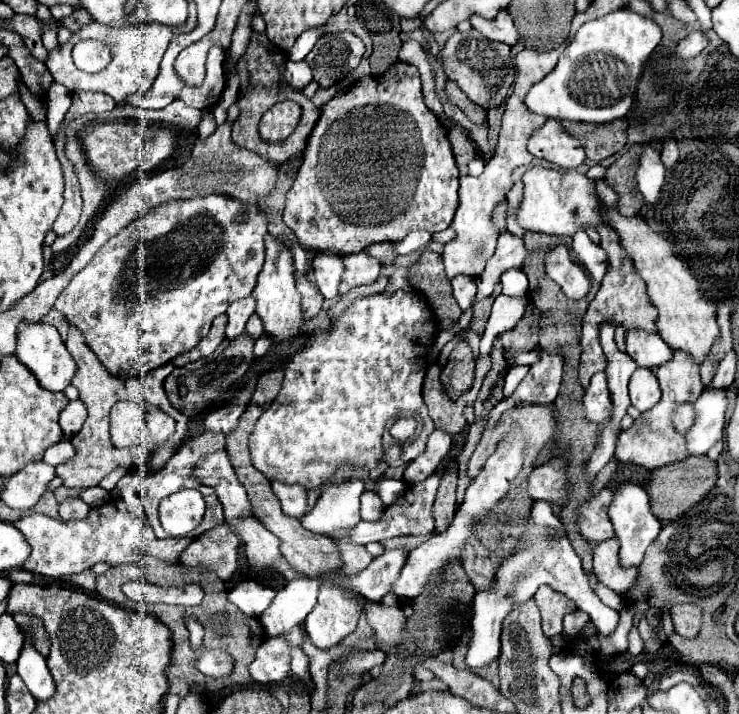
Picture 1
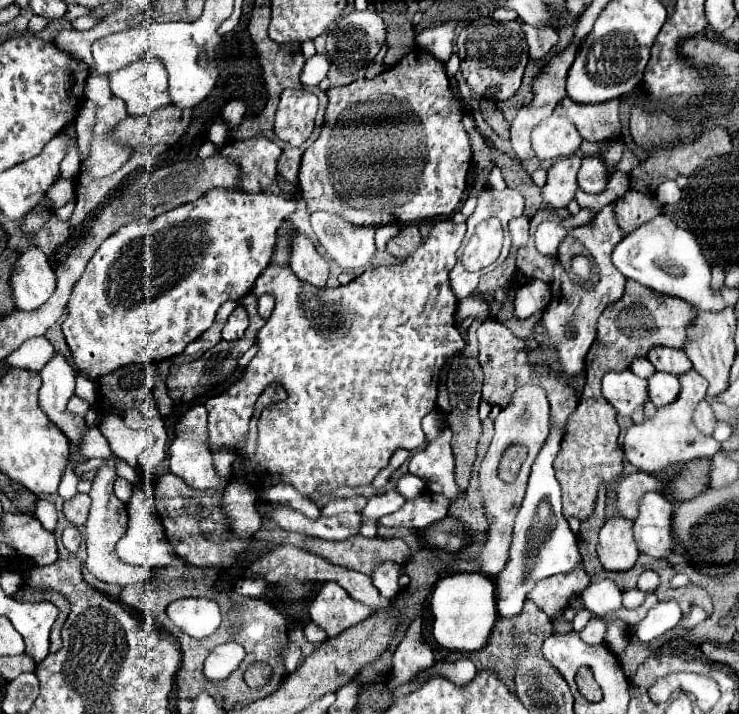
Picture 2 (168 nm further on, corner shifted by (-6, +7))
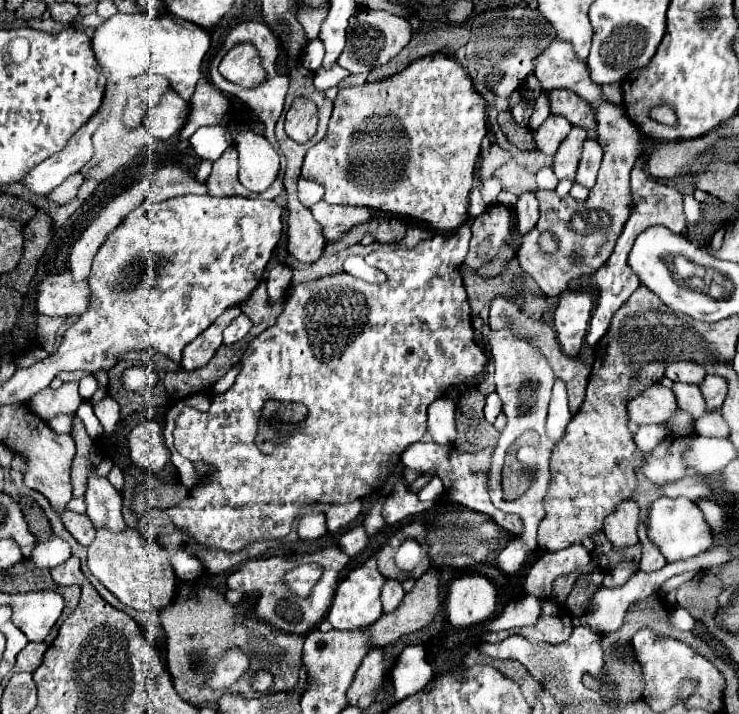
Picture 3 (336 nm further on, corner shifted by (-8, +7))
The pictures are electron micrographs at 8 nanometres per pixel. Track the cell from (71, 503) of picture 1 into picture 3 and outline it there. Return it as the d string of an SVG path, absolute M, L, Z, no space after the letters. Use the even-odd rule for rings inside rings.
M66 511L62 515L62 523L64 527L70 531L70 535L80 541L80 545L88 547L92 541L94 541L94 535L96 535L96 529L92 527L88 515L80 515L80 513L74 513L74 511Z

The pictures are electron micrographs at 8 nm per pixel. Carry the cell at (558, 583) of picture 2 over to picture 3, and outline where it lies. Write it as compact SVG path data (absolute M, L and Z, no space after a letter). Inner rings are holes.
M572 545L554 553L546 551L528 571L524 591L528 595L546 601L552 597L552 581L556 577L568 575L570 571L584 567L588 563L590 563L590 551L586 551L582 545Z

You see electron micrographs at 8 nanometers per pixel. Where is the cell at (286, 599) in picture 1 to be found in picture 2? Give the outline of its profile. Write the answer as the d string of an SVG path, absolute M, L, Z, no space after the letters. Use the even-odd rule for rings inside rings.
M384 561L382 565L378 565L378 567L372 571L370 579L372 579L374 587L376 587L384 597L394 599L394 597L398 595L398 591L400 591L400 587L398 587L400 575L402 575L402 567L400 567L398 563L394 563L394 561Z

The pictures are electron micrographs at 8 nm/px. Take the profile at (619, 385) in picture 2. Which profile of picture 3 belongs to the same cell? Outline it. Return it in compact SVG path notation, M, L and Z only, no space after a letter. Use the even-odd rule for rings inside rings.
M654 385L628 403L628 417L638 425L668 425L678 411L672 389L664 385Z

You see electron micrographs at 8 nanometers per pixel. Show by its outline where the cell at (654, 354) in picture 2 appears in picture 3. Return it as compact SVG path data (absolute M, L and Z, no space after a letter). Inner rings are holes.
M672 363L666 371L666 377L676 381L676 383L688 383L688 385L698 385L706 377L704 365L698 363Z

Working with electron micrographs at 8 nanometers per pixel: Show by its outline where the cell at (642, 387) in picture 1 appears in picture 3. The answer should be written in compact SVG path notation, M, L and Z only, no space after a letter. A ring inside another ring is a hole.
M674 383L672 389L678 397L678 405L682 411L688 411L694 419L706 415L706 401L702 397L702 391L696 385L686 385L686 383Z

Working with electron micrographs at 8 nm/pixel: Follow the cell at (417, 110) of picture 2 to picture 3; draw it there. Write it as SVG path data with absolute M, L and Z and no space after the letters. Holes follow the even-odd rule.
M434 53L380 83L340 89L326 137L306 153L302 177L322 183L328 203L364 205L392 215L408 215L448 233L468 221L470 191L484 135L486 101L478 95L466 69L456 59Z

